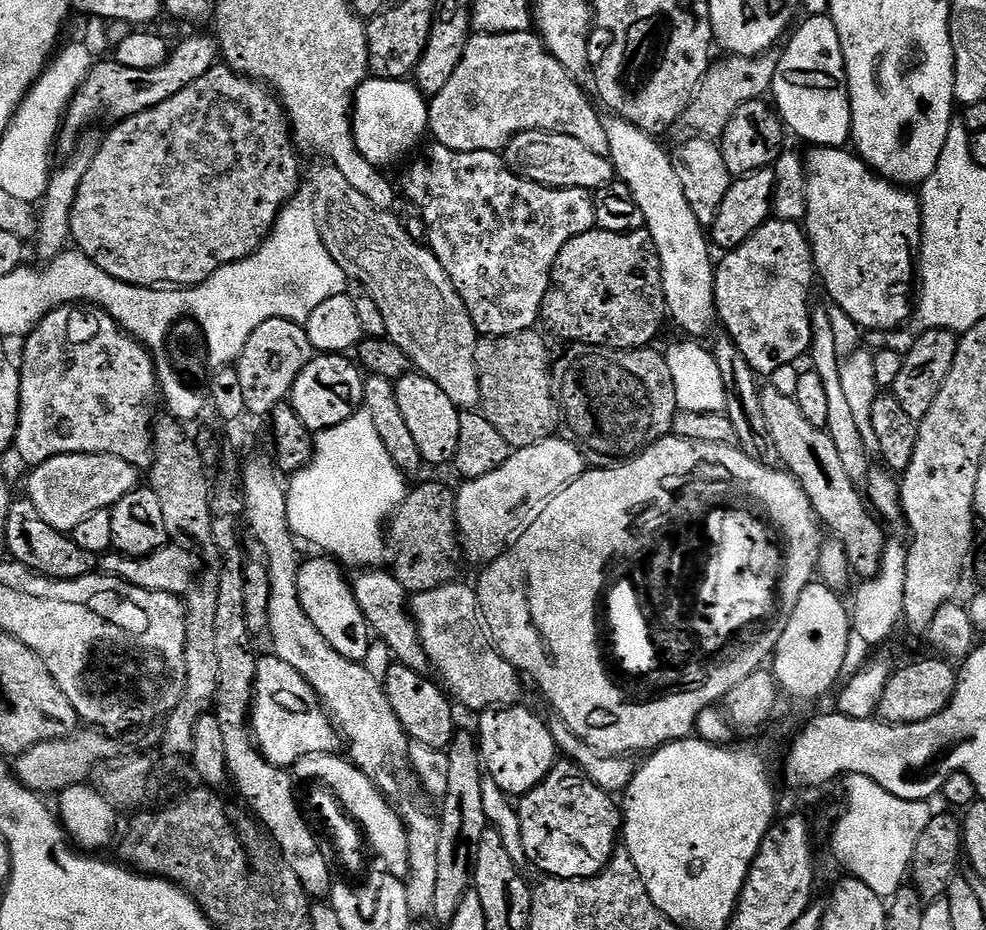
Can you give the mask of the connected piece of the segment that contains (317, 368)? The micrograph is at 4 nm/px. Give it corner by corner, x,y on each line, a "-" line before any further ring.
316,354
298,374
292,387
290,403
294,414
302,418
308,431
315,434
346,422
355,412
361,411
364,402
365,373
355,359
344,354

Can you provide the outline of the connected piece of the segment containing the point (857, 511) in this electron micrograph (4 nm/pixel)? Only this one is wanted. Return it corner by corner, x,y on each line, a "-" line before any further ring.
764,386
761,387
760,397
762,418
766,418
766,426
770,426
770,438
774,438
774,450
778,450
780,464
788,475
801,484
819,521
840,541
848,559
849,569
855,575
857,572
861,581
876,576
882,562
886,539
883,528
885,525
874,515
861,489
860,492
856,489
859,488
857,481
852,480
850,474
846,474
842,454
838,454
838,446
834,446
834,438
830,438
825,429
813,426
802,415
795,396
787,396
771,386

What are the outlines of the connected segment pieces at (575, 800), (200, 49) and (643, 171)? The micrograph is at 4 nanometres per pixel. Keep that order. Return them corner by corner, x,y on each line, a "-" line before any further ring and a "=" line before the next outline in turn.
567,758
557,759
544,781
518,800
525,861
545,877
596,876
612,861
622,836
622,812
612,800
578,765
=
215,35
192,36
180,45
175,45
174,51
169,55
168,61
154,70
130,70
130,66
122,66
115,59
108,58
105,64
93,63
86,82
76,92
75,98
70,102
68,113
64,115
64,123
58,137
59,151
69,154
75,151
77,141
93,126
95,116
109,116
112,122
129,120
131,116
142,114
154,106
162,106
166,98
174,98
186,86
198,82
202,74
217,67
220,56
220,45
=
608,114
603,117
608,143
607,157
612,161
615,175
626,186
630,186
630,194
634,194
634,202
638,202
638,210
644,215
644,228
652,236
654,246
660,255
660,269
664,283
664,297
668,303
667,315
678,327
692,338
704,338
718,320
716,311
716,274
714,260
708,253
710,240
705,229
701,228
698,218
694,218
694,210
690,210
690,202
686,202
686,193
682,190
682,182
678,182
676,165
670,152
659,144
657,137
651,132
643,132
638,126
626,122
622,117

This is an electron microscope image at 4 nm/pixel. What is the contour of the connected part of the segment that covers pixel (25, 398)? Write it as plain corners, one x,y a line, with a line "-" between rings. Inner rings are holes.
63,304
55,308
50,314
42,318
42,322
28,333
24,344
24,361
19,361
20,370
20,417
18,418
18,430
16,431
16,442
14,452
17,452
28,466
35,466
46,462
55,456
69,456
70,454
110,454
114,458
122,458
122,462
130,462
138,470
144,470
151,465
152,453
152,407
158,400
158,381
156,379
157,361
148,360
149,353
143,344
136,343
114,318
110,318
101,308
93,308
92,305

